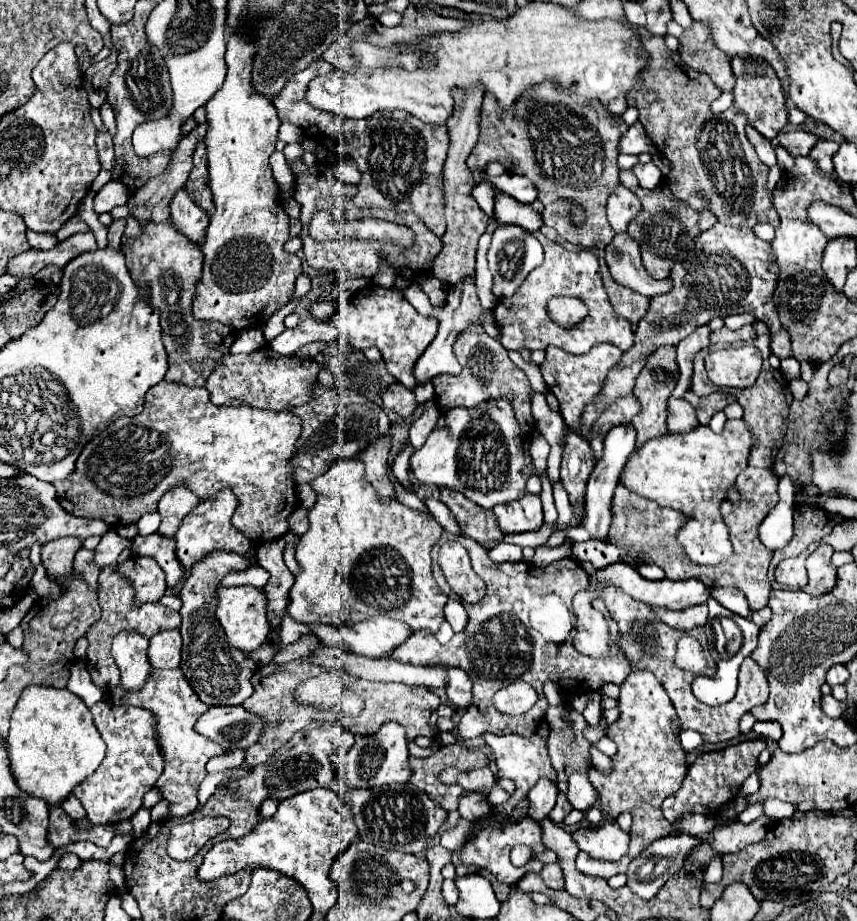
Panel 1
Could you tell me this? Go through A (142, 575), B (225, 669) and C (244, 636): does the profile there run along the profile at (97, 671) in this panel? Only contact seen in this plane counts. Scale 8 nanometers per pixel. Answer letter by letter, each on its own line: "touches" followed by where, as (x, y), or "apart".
A: touches (132, 589)
B: touches (180, 619)
C: apart

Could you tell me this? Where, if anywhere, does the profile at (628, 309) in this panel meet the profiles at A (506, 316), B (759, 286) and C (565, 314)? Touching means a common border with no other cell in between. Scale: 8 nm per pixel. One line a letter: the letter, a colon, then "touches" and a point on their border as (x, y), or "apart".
A: touches (605, 289)
B: touches (646, 310)
C: apart

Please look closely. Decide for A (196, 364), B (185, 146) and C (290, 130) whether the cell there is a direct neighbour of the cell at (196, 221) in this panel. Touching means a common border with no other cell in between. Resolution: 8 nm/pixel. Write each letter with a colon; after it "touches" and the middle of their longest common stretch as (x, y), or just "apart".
A: touches (183, 235)
B: touches (171, 201)
C: apart

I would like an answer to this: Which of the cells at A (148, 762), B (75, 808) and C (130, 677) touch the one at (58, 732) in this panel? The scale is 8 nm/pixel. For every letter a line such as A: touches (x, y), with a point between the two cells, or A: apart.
A: touches (104, 752)
B: touches (64, 797)
C: apart

